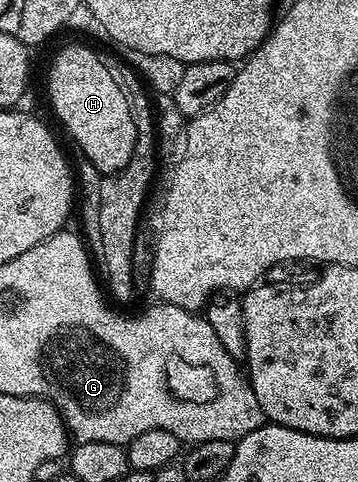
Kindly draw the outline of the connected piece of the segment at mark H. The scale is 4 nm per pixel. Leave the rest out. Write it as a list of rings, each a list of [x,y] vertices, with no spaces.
[[[71,43],[55,55],[47,71],[47,95],[57,118],[80,147],[82,158],[91,162],[103,177],[118,175],[135,148],[135,118],[125,93],[113,81],[110,66],[91,47]]]

